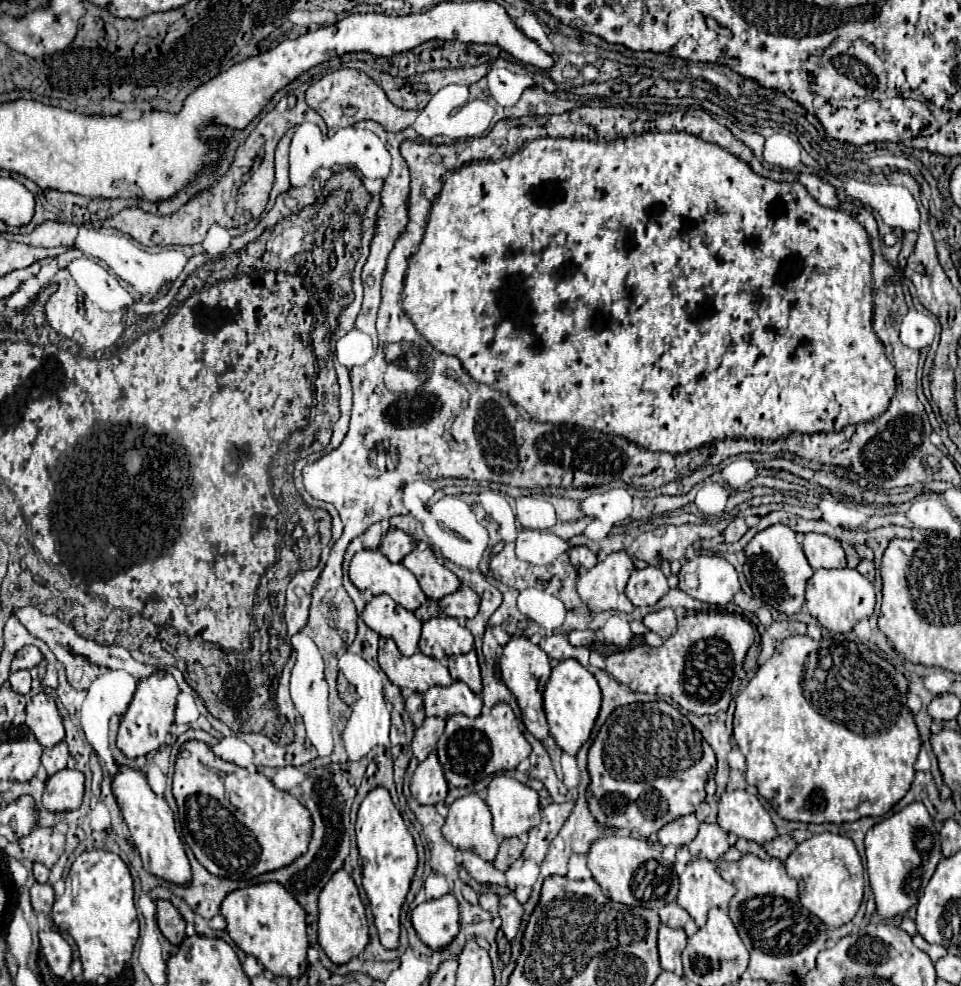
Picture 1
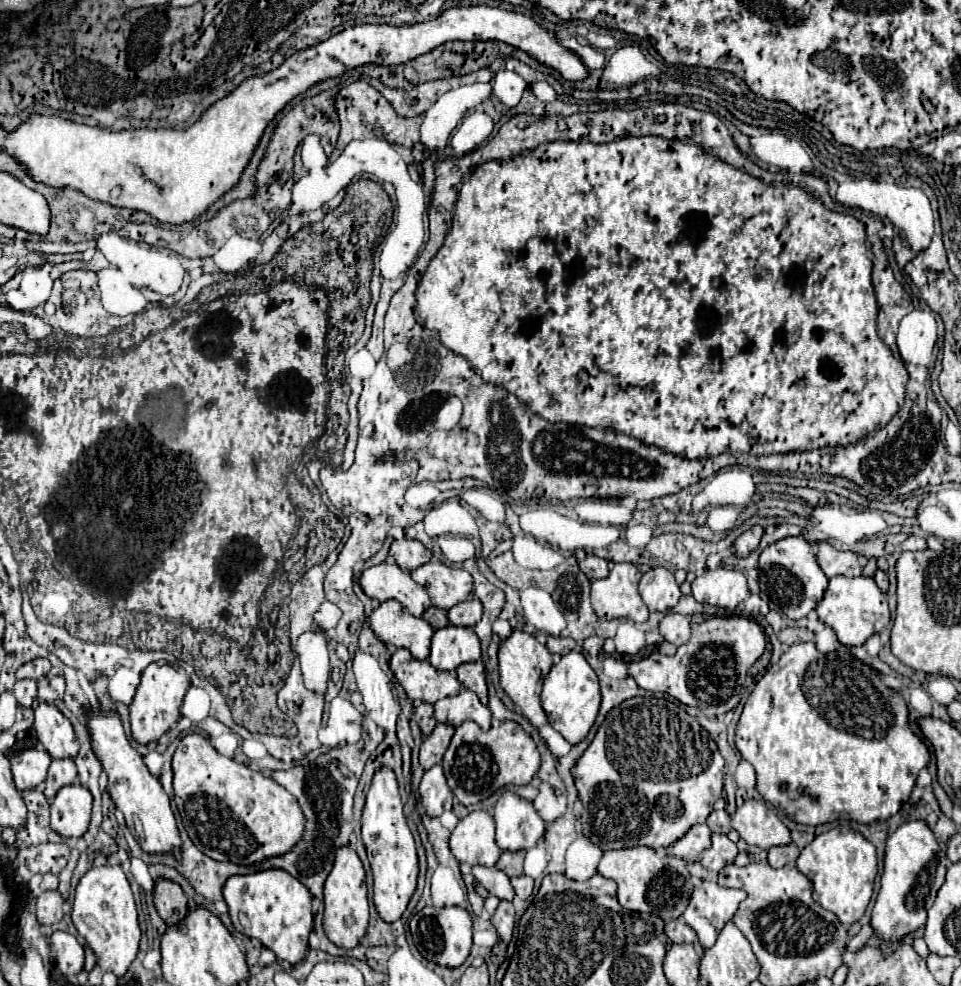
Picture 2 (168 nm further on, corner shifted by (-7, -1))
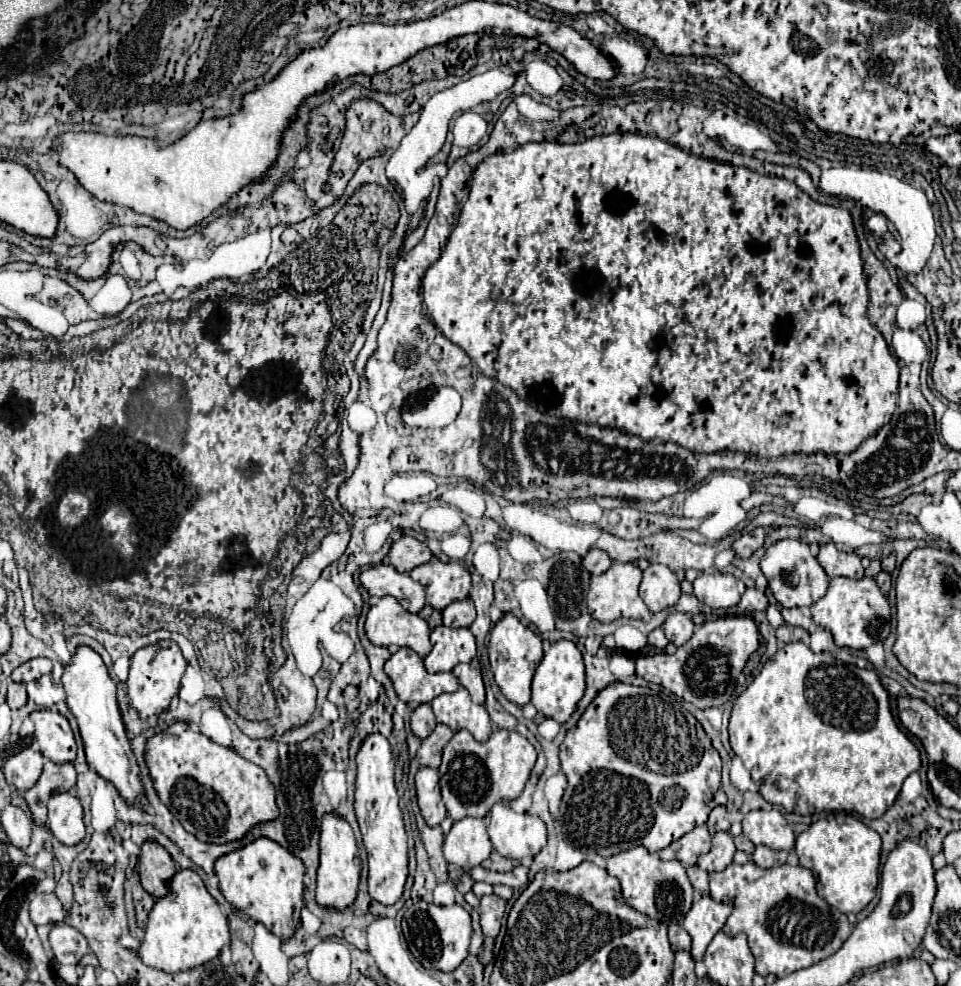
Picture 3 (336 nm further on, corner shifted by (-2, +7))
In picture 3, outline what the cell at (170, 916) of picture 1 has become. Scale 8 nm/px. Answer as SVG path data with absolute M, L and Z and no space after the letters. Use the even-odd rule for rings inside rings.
M146 842L142 846L138 872L144 890L150 892L154 898L162 898L168 894L168 884L172 876L178 872L178 868L162 846L154 842Z

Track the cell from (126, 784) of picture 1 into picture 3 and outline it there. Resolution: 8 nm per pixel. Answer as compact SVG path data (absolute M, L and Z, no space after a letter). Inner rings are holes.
M86 646L78 648L76 656L72 658L72 664L66 666L64 670L62 684L66 690L68 708L72 710L80 728L88 766L98 776L112 782L128 806L142 808L140 796L144 796L144 782L140 778L140 766L130 748L130 740L126 736L126 728L116 704L116 684L108 676L108 670L102 658Z

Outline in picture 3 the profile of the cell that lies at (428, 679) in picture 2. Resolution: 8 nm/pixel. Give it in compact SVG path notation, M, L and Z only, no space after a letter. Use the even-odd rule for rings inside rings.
M398 648L398 652L392 654L390 660L386 662L384 672L394 682L394 690L398 694L398 698L404 700L406 704L432 702L438 694L442 694L442 692L456 692L458 686L460 686L458 678L454 678L452 672L436 672L436 674L430 674L424 668L424 660L414 650L410 650L410 648Z

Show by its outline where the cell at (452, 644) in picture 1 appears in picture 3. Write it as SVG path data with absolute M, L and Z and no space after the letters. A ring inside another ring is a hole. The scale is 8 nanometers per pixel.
M438 626L430 634L432 652L424 658L426 670L448 672L458 662L470 662L476 656L476 642L468 628Z

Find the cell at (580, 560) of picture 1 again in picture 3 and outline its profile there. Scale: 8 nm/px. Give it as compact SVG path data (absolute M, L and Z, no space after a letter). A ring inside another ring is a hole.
M590 550L590 552L582 558L582 564L584 564L584 568L586 568L592 576L598 576L598 574L604 574L604 572L610 568L612 560L610 560L610 556L608 556L604 550Z

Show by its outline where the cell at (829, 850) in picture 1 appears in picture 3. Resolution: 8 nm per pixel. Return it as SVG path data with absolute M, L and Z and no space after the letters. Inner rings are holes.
M828 814L816 820L806 832L796 838L796 854L800 866L818 874L818 896L842 914L858 914L876 896L880 838L852 814Z

